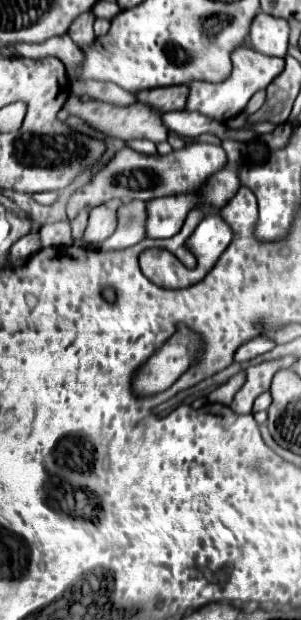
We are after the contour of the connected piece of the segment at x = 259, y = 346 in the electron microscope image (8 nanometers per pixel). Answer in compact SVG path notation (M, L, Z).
M257 336L257 338L253 338L253 340L245 342L245 344L241 344L241 348L237 348L233 360L235 360L235 362L247 362L247 360L253 360L255 356L269 352L273 346L275 346L275 344L273 344L269 338Z

